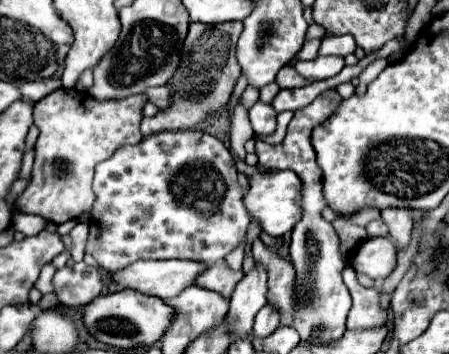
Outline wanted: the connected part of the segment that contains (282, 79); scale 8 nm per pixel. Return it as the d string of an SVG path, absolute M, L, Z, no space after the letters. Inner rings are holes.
M286 65L284 69L280 69L280 73L276 75L276 83L280 85L280 89L294 89L294 87L306 87L314 81L304 79L302 75L296 73L296 69L292 65Z

